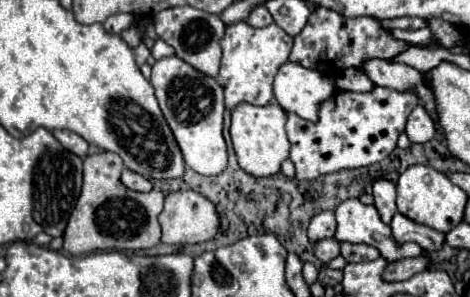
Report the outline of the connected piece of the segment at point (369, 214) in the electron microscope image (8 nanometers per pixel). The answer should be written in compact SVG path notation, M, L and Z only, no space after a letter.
M347 199L335 209L337 241L365 243L379 249L387 261L399 261L407 257L421 257L423 249L417 243L405 243L397 247L391 235L391 227L385 225L373 205L363 205L359 199Z

